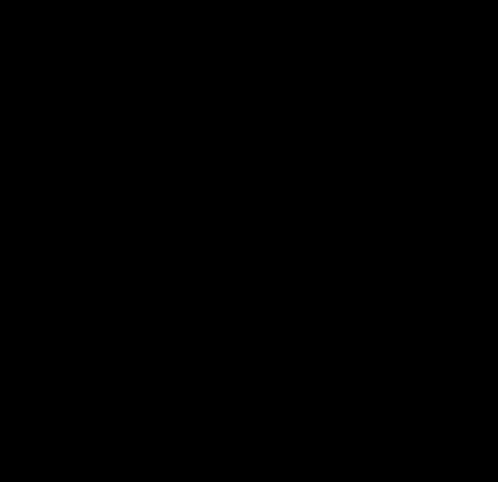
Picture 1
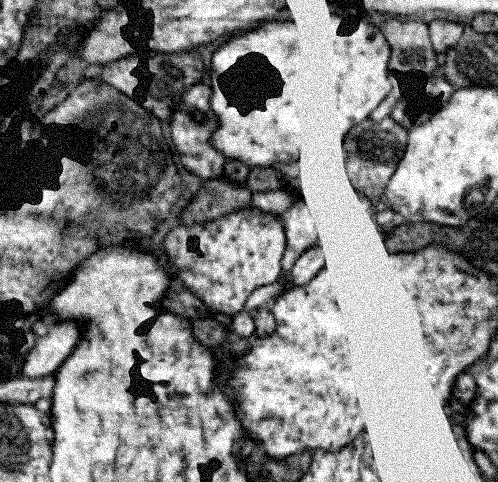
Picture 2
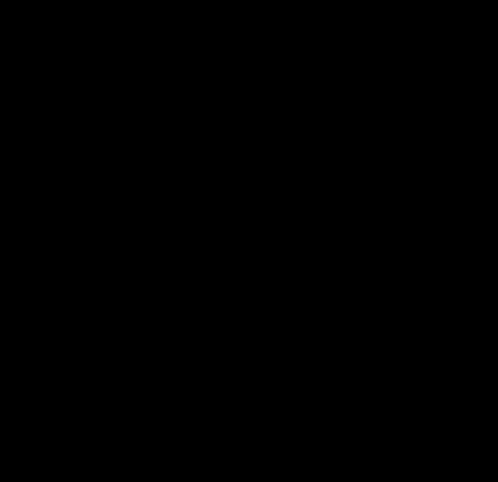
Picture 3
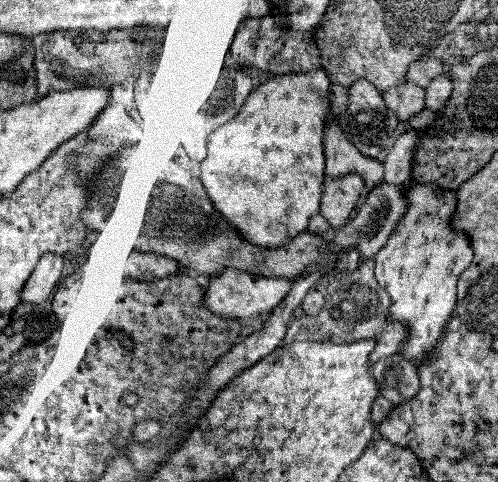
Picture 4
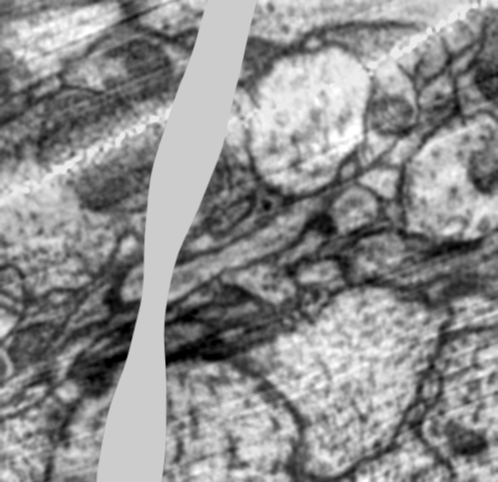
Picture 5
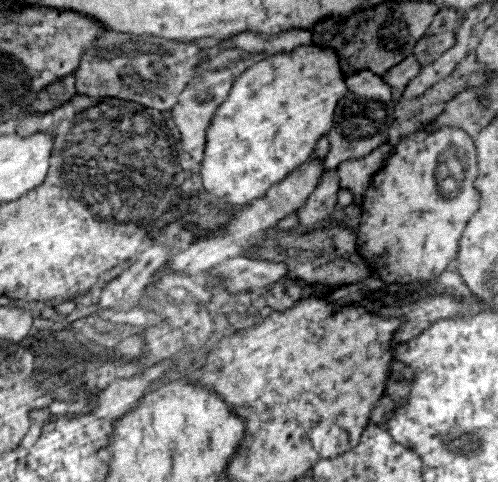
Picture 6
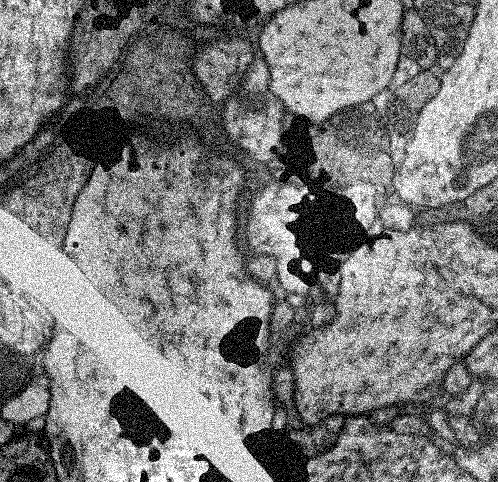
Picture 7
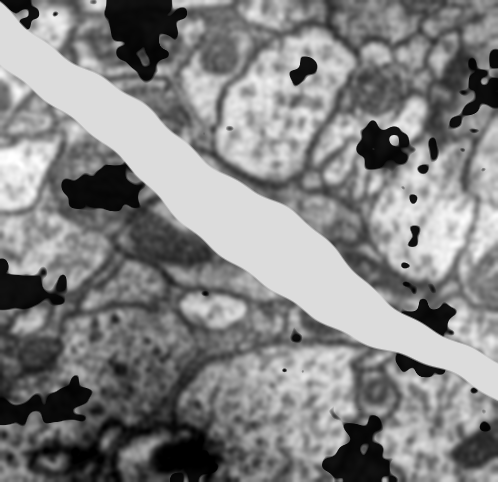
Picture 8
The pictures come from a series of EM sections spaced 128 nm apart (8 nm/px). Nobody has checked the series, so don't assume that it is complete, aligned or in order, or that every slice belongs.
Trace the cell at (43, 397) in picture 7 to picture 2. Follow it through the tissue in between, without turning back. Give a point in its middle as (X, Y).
(44, 359)

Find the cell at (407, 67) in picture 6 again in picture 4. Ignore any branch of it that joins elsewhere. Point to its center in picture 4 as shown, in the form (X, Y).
(404, 100)

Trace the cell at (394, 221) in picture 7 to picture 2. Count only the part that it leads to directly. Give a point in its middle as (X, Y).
(316, 259)

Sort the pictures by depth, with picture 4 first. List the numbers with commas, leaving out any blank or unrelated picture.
4, 8, 6, 5, 2, 7

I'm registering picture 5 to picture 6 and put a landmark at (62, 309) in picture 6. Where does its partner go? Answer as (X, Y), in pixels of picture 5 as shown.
(54, 302)

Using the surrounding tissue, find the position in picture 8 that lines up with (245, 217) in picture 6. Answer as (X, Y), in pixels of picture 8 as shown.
(266, 185)

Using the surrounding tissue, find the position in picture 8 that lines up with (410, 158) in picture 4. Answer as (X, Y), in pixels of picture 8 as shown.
(408, 123)

